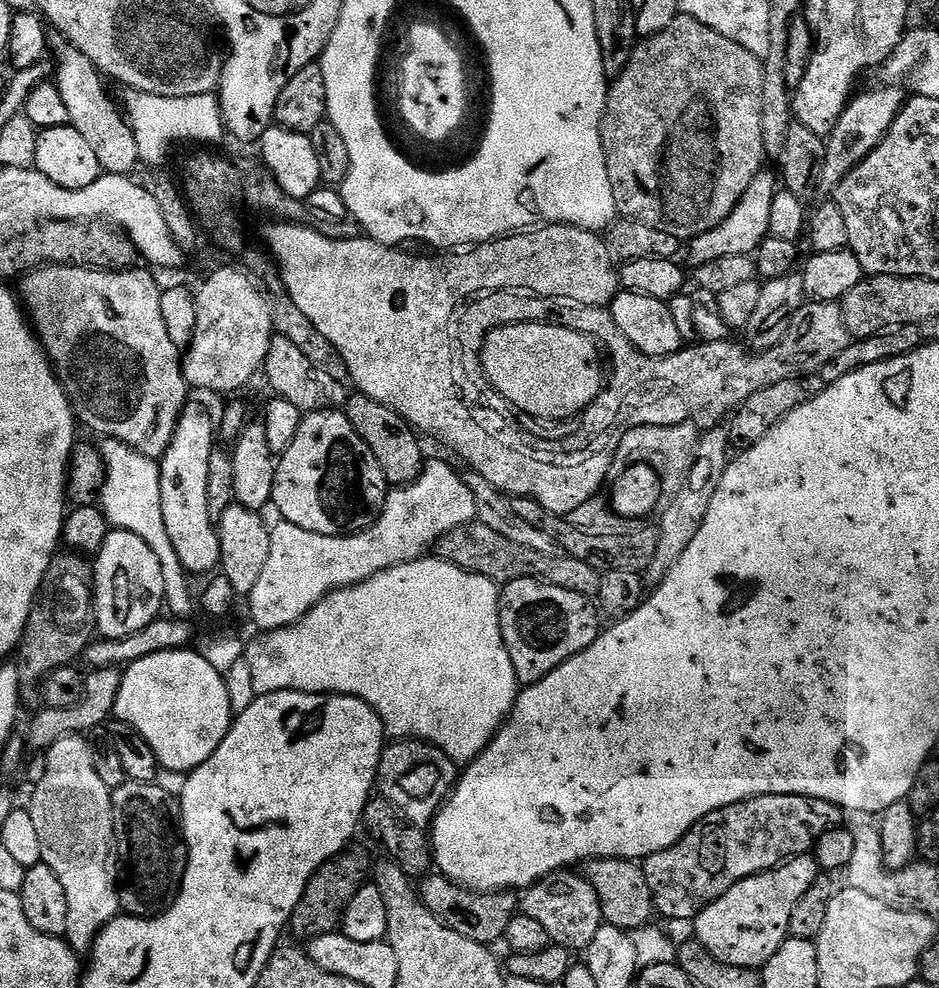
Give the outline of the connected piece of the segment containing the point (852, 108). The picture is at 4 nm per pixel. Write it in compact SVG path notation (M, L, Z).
M881 86L873 92L861 91L853 95L844 108L844 113L838 118L838 122L832 127L832 131L826 137L828 149L824 152L824 165L818 168L820 183L825 189L835 189L837 184L854 170L871 152L882 142L884 135L890 130L894 118L906 103L906 92L900 86Z

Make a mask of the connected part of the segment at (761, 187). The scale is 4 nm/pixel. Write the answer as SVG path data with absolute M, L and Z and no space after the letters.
M762 170L746 186L746 194L738 198L734 210L714 226L714 230L706 230L706 234L693 236L686 244L686 256L692 263L693 269L701 268L706 262L714 262L717 258L727 258L742 254L743 256L752 256L759 250L764 239L767 238L770 230L770 209L774 203L774 194L778 190L778 176L775 171Z

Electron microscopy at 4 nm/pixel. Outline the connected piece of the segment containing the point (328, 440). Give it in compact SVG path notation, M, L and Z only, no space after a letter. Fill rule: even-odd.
M324 408L321 412L307 413L298 426L298 434L294 434L294 442L290 442L286 451L279 453L272 504L280 511L279 519L283 523L302 526L302 530L310 530L314 534L350 536L372 527L380 517L382 508L378 501L381 499L380 484L384 483L378 458L374 458L370 446L366 446L358 430L354 430L350 418L346 418L343 410Z

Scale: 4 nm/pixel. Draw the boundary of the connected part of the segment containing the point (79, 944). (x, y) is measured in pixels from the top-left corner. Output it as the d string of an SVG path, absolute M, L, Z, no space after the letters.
M69 734L62 737L54 746L46 750L46 774L42 782L31 789L32 804L30 811L34 818L34 827L38 833L38 842L42 842L42 863L50 866L66 890L66 934L68 941L77 954L91 949L96 936L110 921L121 915L120 896L112 885L112 872L108 867L114 864L114 837L112 835L112 793L98 778L94 770L91 743L83 735Z

